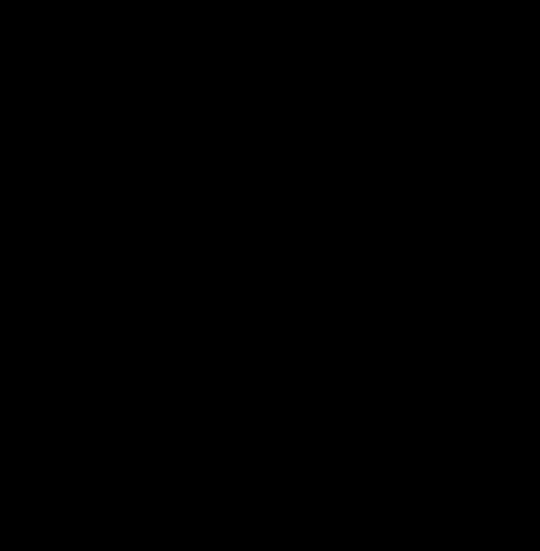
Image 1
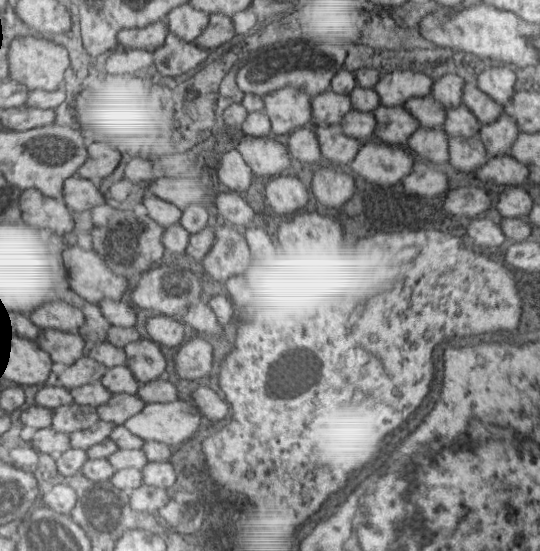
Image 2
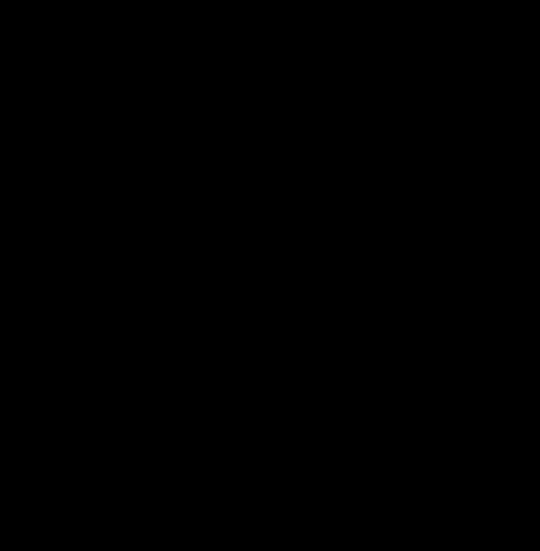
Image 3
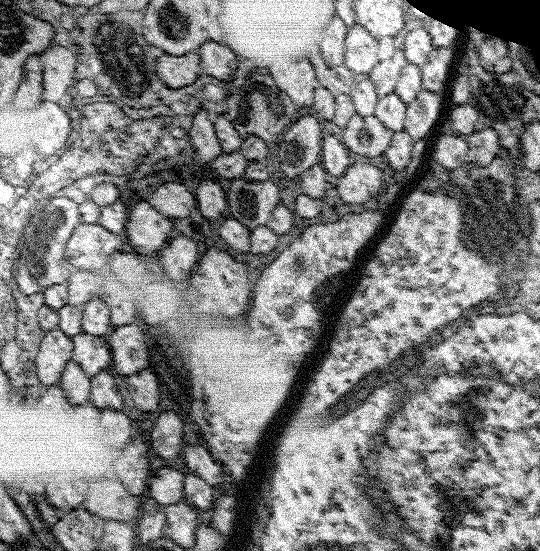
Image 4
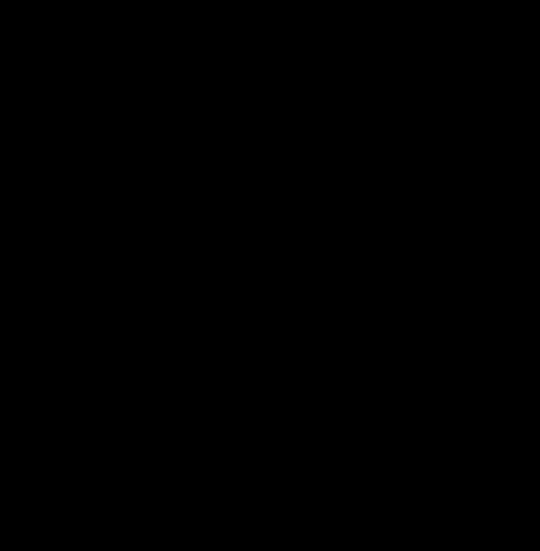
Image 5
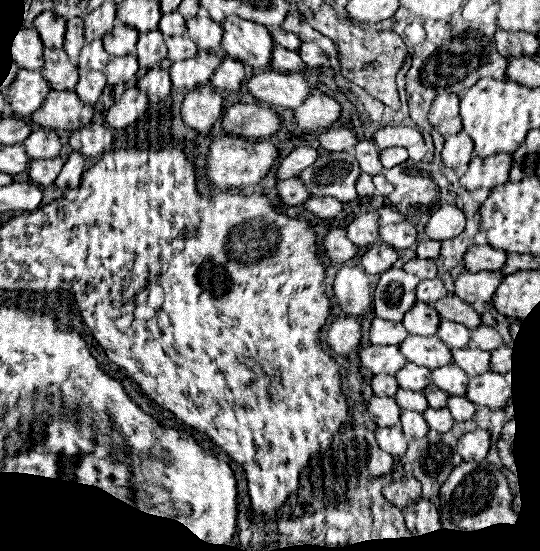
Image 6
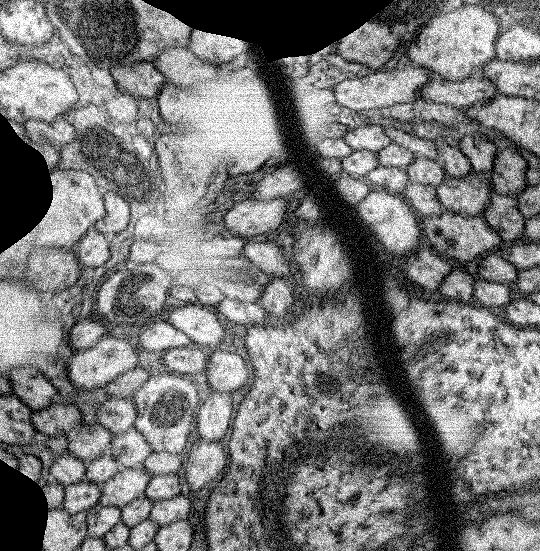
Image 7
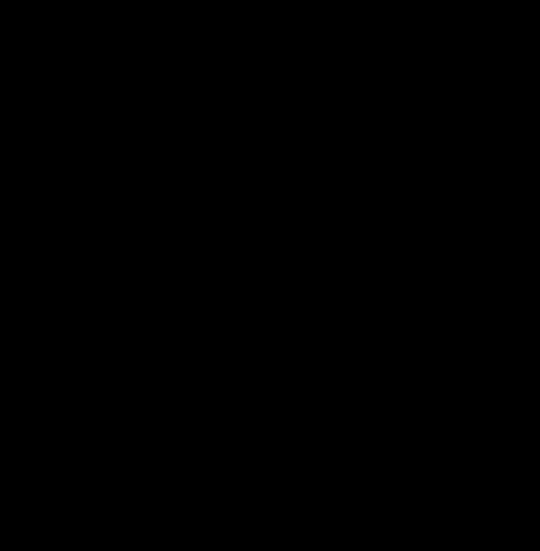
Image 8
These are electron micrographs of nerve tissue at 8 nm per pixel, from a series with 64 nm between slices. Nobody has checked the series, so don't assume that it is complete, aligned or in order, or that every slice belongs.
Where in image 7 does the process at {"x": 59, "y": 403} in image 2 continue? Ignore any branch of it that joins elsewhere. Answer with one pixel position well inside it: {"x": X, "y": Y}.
{"x": 68, "y": 469}

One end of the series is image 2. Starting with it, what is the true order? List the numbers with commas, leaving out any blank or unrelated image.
2, 4, 6, 7

